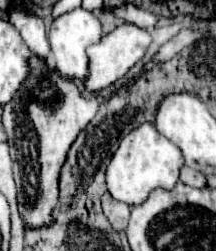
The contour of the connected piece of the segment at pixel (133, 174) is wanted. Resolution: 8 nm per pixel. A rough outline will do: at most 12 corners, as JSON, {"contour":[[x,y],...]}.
{"contour":[[153,123],[133,129],[107,167],[111,197],[141,205],[173,189],[181,149]]}

